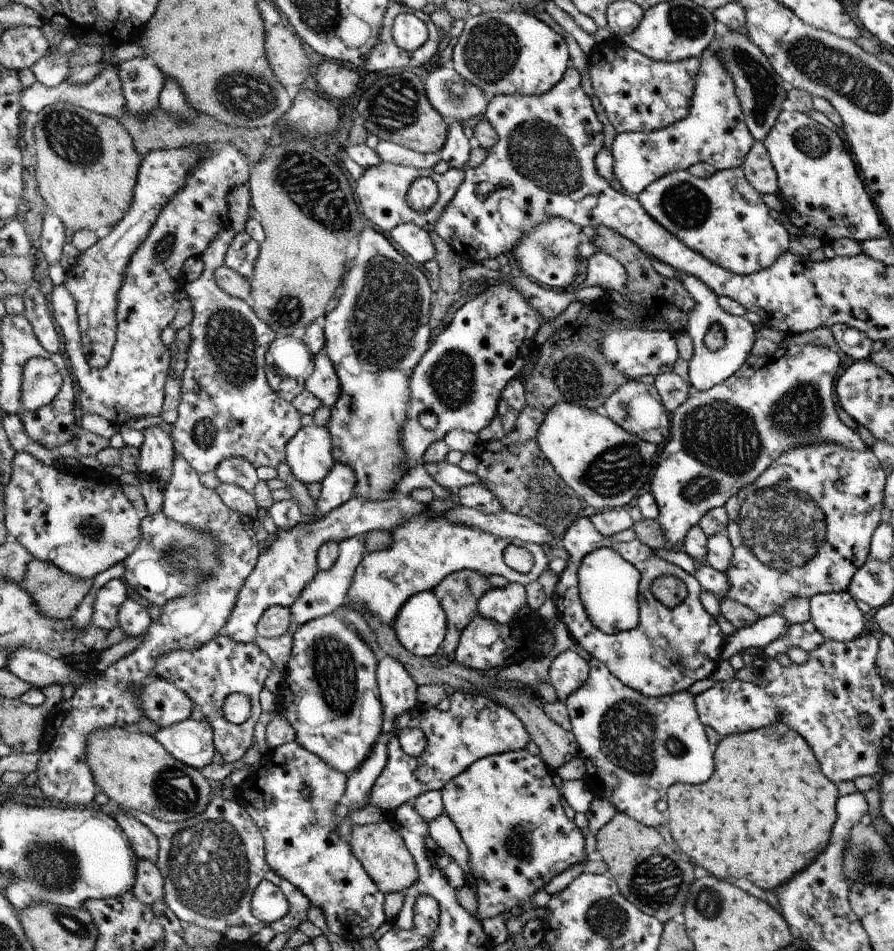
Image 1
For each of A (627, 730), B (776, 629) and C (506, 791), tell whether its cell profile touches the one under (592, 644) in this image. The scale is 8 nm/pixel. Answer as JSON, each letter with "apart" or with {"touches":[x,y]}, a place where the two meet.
{"A":{"touches":[627,684]},"B":{"touches":[722,647]},"C":"apart"}

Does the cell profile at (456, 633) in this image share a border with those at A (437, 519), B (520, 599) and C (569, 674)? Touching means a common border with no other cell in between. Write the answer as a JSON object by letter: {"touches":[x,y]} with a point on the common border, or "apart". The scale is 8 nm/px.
{"A":{"touches":[459,570]},"B":{"touches":[479,599]},"C":"apart"}

